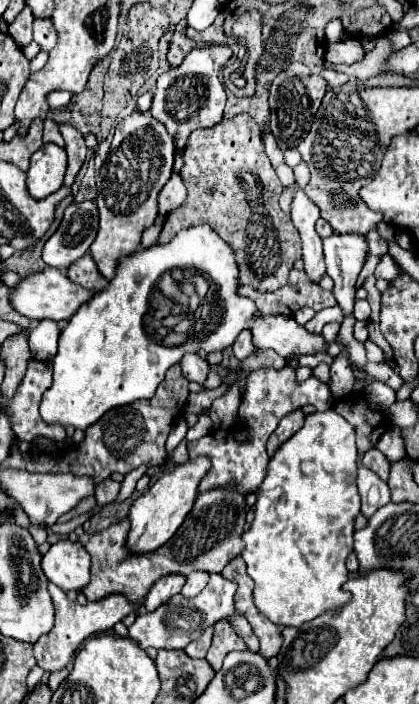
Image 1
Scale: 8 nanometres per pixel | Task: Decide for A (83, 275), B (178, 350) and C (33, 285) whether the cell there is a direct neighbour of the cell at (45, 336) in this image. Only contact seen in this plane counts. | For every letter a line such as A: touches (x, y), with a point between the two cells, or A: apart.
A: apart
B: touches (57, 346)
C: touches (49, 319)

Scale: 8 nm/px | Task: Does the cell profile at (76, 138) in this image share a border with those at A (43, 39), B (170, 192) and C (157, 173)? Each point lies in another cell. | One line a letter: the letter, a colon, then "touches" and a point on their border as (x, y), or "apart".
A: apart
B: apart
C: apart

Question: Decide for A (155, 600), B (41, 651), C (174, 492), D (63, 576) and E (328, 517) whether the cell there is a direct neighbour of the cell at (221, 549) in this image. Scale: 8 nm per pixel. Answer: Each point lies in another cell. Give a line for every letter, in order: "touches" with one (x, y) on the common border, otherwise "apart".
A: touches (158, 579)
B: touches (116, 593)
C: touches (160, 545)
D: touches (89, 568)
E: touches (242, 542)

